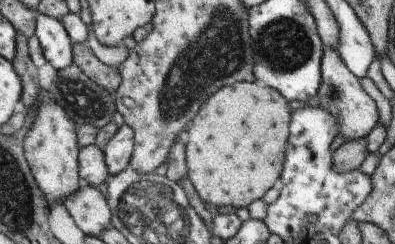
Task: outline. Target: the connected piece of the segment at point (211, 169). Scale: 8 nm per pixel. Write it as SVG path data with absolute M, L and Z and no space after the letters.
M241 82L219 90L213 98L207 100L207 106L195 118L193 128L187 130L189 137L186 157L189 178L195 184L201 198L212 209L219 206L231 206L234 209L245 206L263 198L273 187L278 187L286 168L287 146L289 146L292 110L289 101L283 98L279 90L264 86L260 82Z

